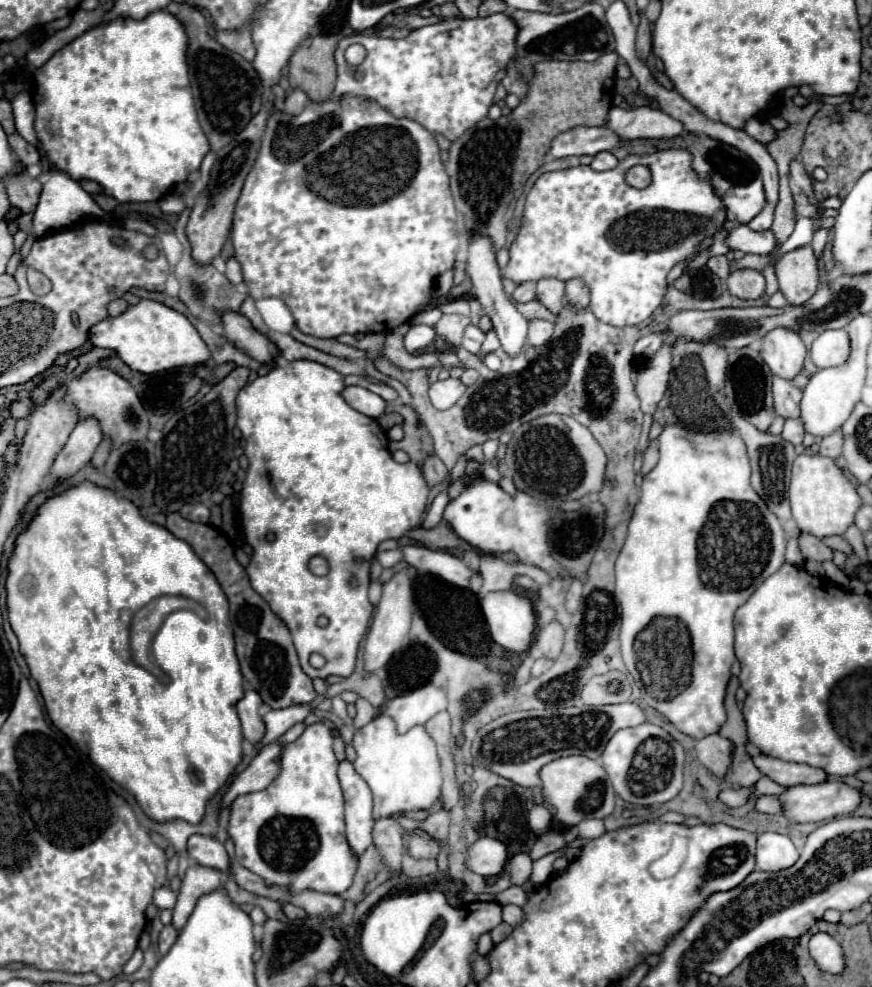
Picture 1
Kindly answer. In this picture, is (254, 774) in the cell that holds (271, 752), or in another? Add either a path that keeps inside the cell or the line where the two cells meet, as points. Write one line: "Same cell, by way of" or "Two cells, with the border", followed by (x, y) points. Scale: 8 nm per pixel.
Same cell, by way of (260, 762)

